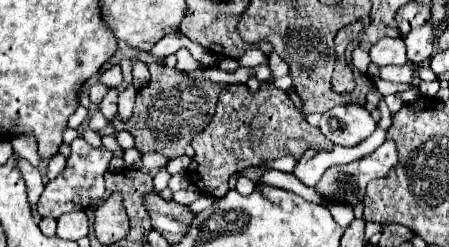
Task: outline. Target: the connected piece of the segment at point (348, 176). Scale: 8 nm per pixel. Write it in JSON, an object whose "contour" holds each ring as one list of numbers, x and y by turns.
{"contour":[[386,140,378,150,364,158,354,160,352,164,330,168,316,184,316,190,328,200,356,206,360,200,364,200,366,184,374,178,386,176,388,170,396,166,396,158,396,142]]}

